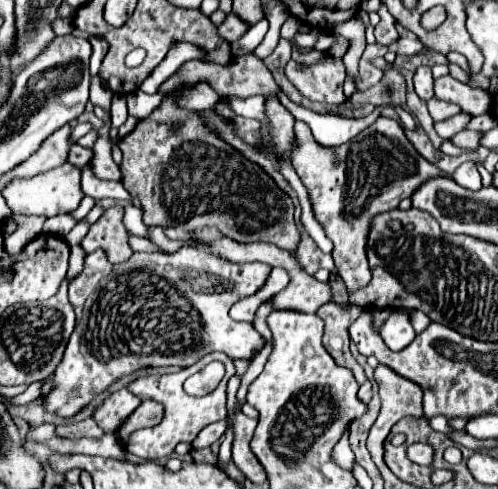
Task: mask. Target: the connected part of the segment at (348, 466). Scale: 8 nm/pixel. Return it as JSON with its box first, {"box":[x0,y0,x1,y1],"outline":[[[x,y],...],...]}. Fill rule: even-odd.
{"box":[332,432,356,472],"outline":[[[346,432],[346,434],[340,438],[340,442],[334,446],[334,450],[332,450],[332,460],[334,460],[340,468],[344,468],[344,470],[348,470],[348,472],[354,470],[356,460],[354,460],[354,454],[352,454],[352,450],[350,450],[350,446],[348,446],[348,432]]]}

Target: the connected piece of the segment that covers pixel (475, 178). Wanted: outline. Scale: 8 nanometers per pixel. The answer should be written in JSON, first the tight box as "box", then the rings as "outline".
{"box":[452,162,482,190],"outline":[[[472,162],[462,164],[462,166],[452,174],[452,178],[454,178],[460,186],[464,186],[464,188],[468,188],[468,190],[480,190],[480,188],[482,188],[480,172],[478,172],[478,168],[476,168]]]}

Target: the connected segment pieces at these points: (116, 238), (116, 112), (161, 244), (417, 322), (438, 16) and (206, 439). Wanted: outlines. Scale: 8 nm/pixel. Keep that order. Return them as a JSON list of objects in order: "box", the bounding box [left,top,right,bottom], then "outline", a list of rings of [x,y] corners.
[{"box":[82,206,134,264],"outline":[[[124,206],[108,208],[98,222],[94,222],[82,240],[82,248],[90,254],[94,250],[106,250],[112,264],[126,262],[134,252],[128,244],[128,232],[122,224]]]},{"box":[110,94,128,128],"outline":[[[116,94],[112,100],[112,108],[110,108],[110,118],[112,118],[112,128],[120,128],[126,118],[128,118],[128,110],[126,110],[126,96]]]},{"box":[149,226,186,253],"outline":[[[159,226],[149,227],[149,240],[167,253],[173,253],[186,244],[182,240],[170,240],[164,234],[163,228]]]},{"box":[410,310,430,334],"outline":[[[412,310],[410,320],[412,320],[412,326],[414,326],[414,330],[416,330],[418,334],[430,324],[430,318],[428,318],[424,312],[420,312],[420,310]]]},{"box":[420,6,446,30],"outline":[[[434,6],[434,8],[430,8],[428,12],[422,14],[420,24],[422,24],[426,30],[434,30],[434,28],[438,28],[444,20],[446,20],[446,10],[444,10],[442,6]]]},{"box":[192,420,226,448],"outline":[[[222,420],[222,422],[214,422],[214,424],[206,426],[206,428],[196,436],[196,440],[192,442],[192,446],[194,446],[194,448],[212,446],[212,444],[224,434],[224,430],[226,430],[226,422],[224,422],[224,420]]]}]

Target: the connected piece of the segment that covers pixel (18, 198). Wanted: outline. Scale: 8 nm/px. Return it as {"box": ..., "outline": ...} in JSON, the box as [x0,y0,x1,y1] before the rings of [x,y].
{"box":[2,162,84,218],"outline":[[[66,162],[54,170],[36,174],[32,178],[14,178],[6,184],[2,196],[6,198],[12,214],[34,214],[34,216],[50,218],[56,214],[72,212],[78,208],[80,200],[84,198],[84,192],[80,188],[80,168]]]}

